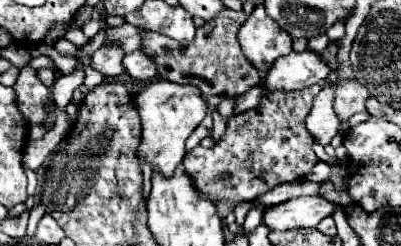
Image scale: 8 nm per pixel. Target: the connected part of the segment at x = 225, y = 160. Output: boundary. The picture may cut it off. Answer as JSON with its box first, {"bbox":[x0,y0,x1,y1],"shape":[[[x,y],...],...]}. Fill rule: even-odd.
{"bbox":[184,85,322,219],"shape":[[[312,85],[304,91],[276,91],[264,95],[260,103],[240,115],[228,119],[226,133],[210,149],[198,145],[184,157],[184,173],[206,199],[216,203],[218,215],[224,219],[242,201],[254,201],[276,185],[302,179],[318,163],[312,151],[314,139],[304,127],[304,119],[312,107],[312,99],[322,87]]]}

